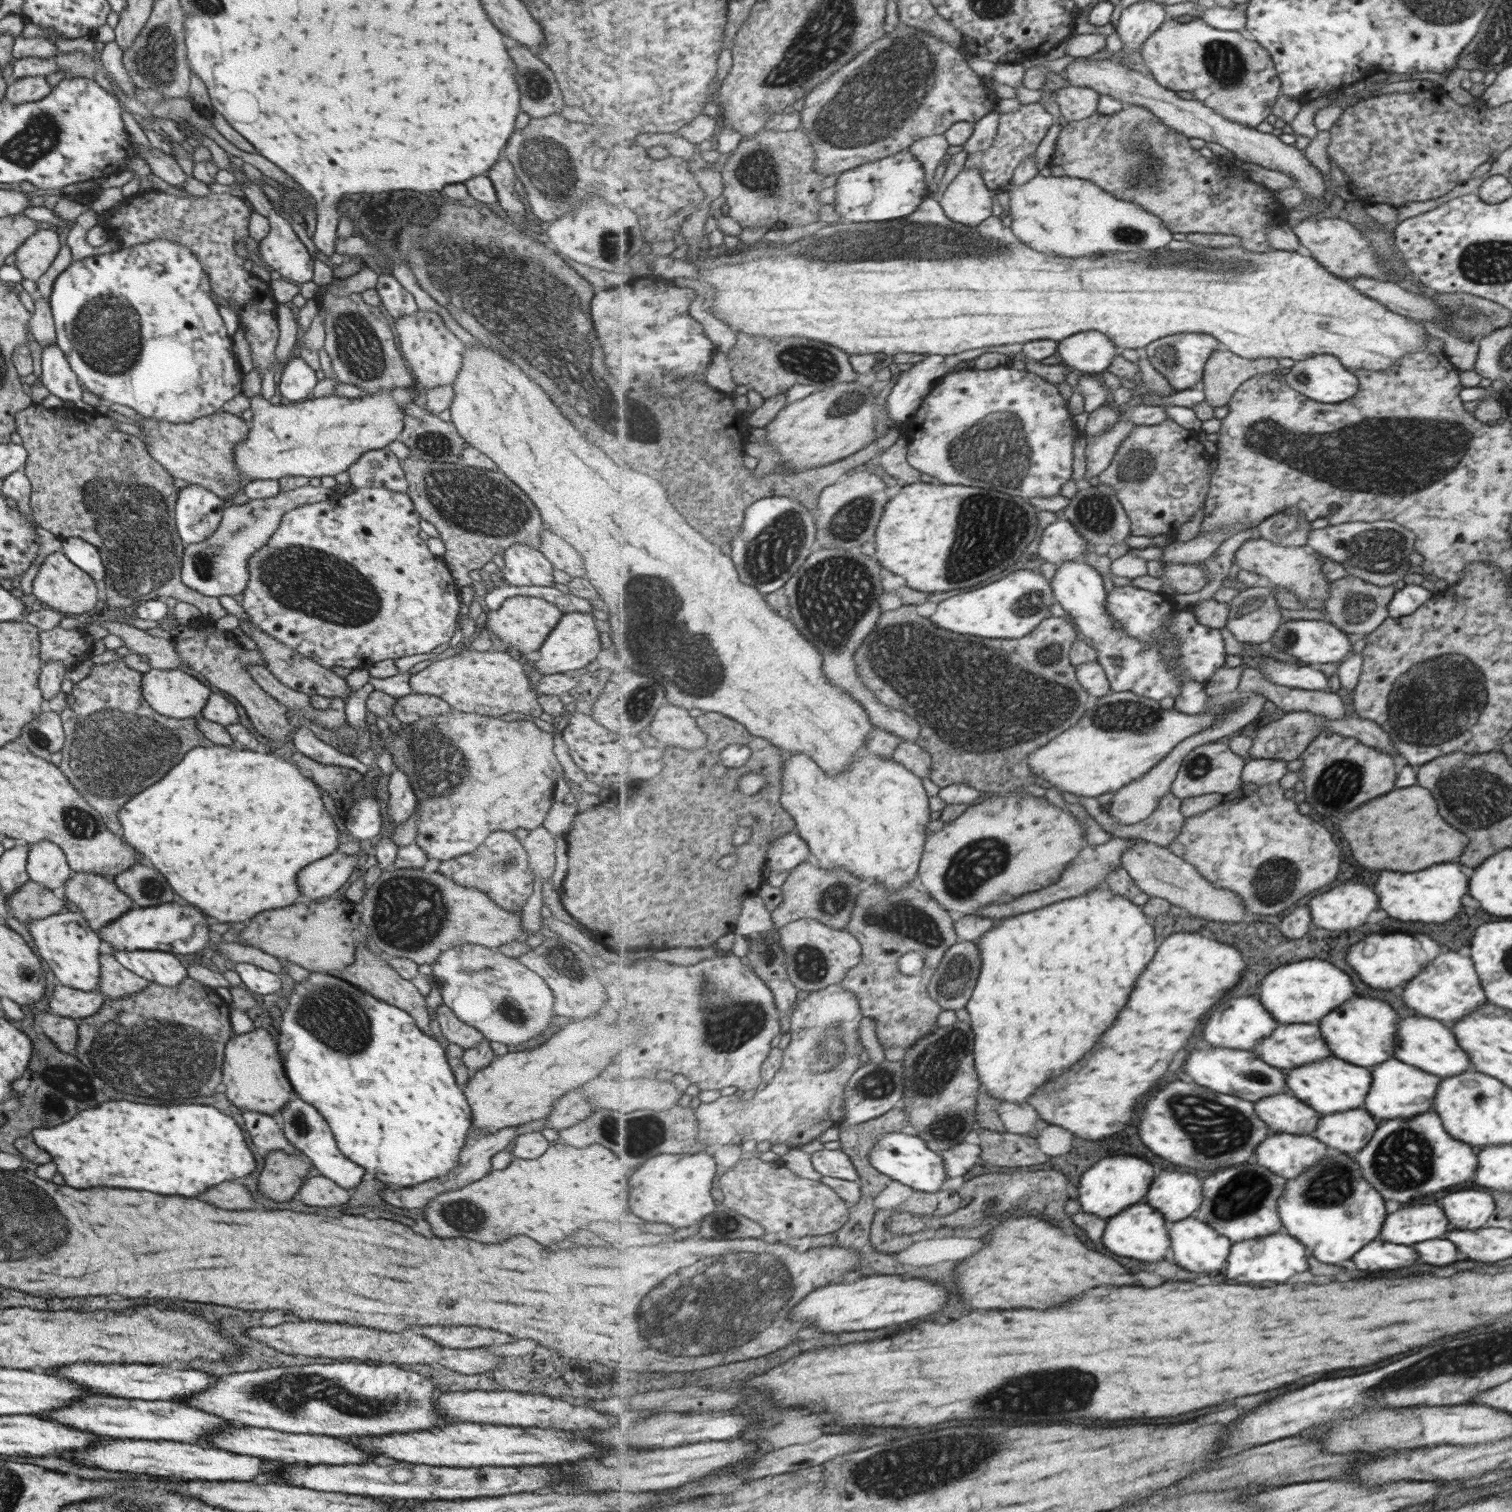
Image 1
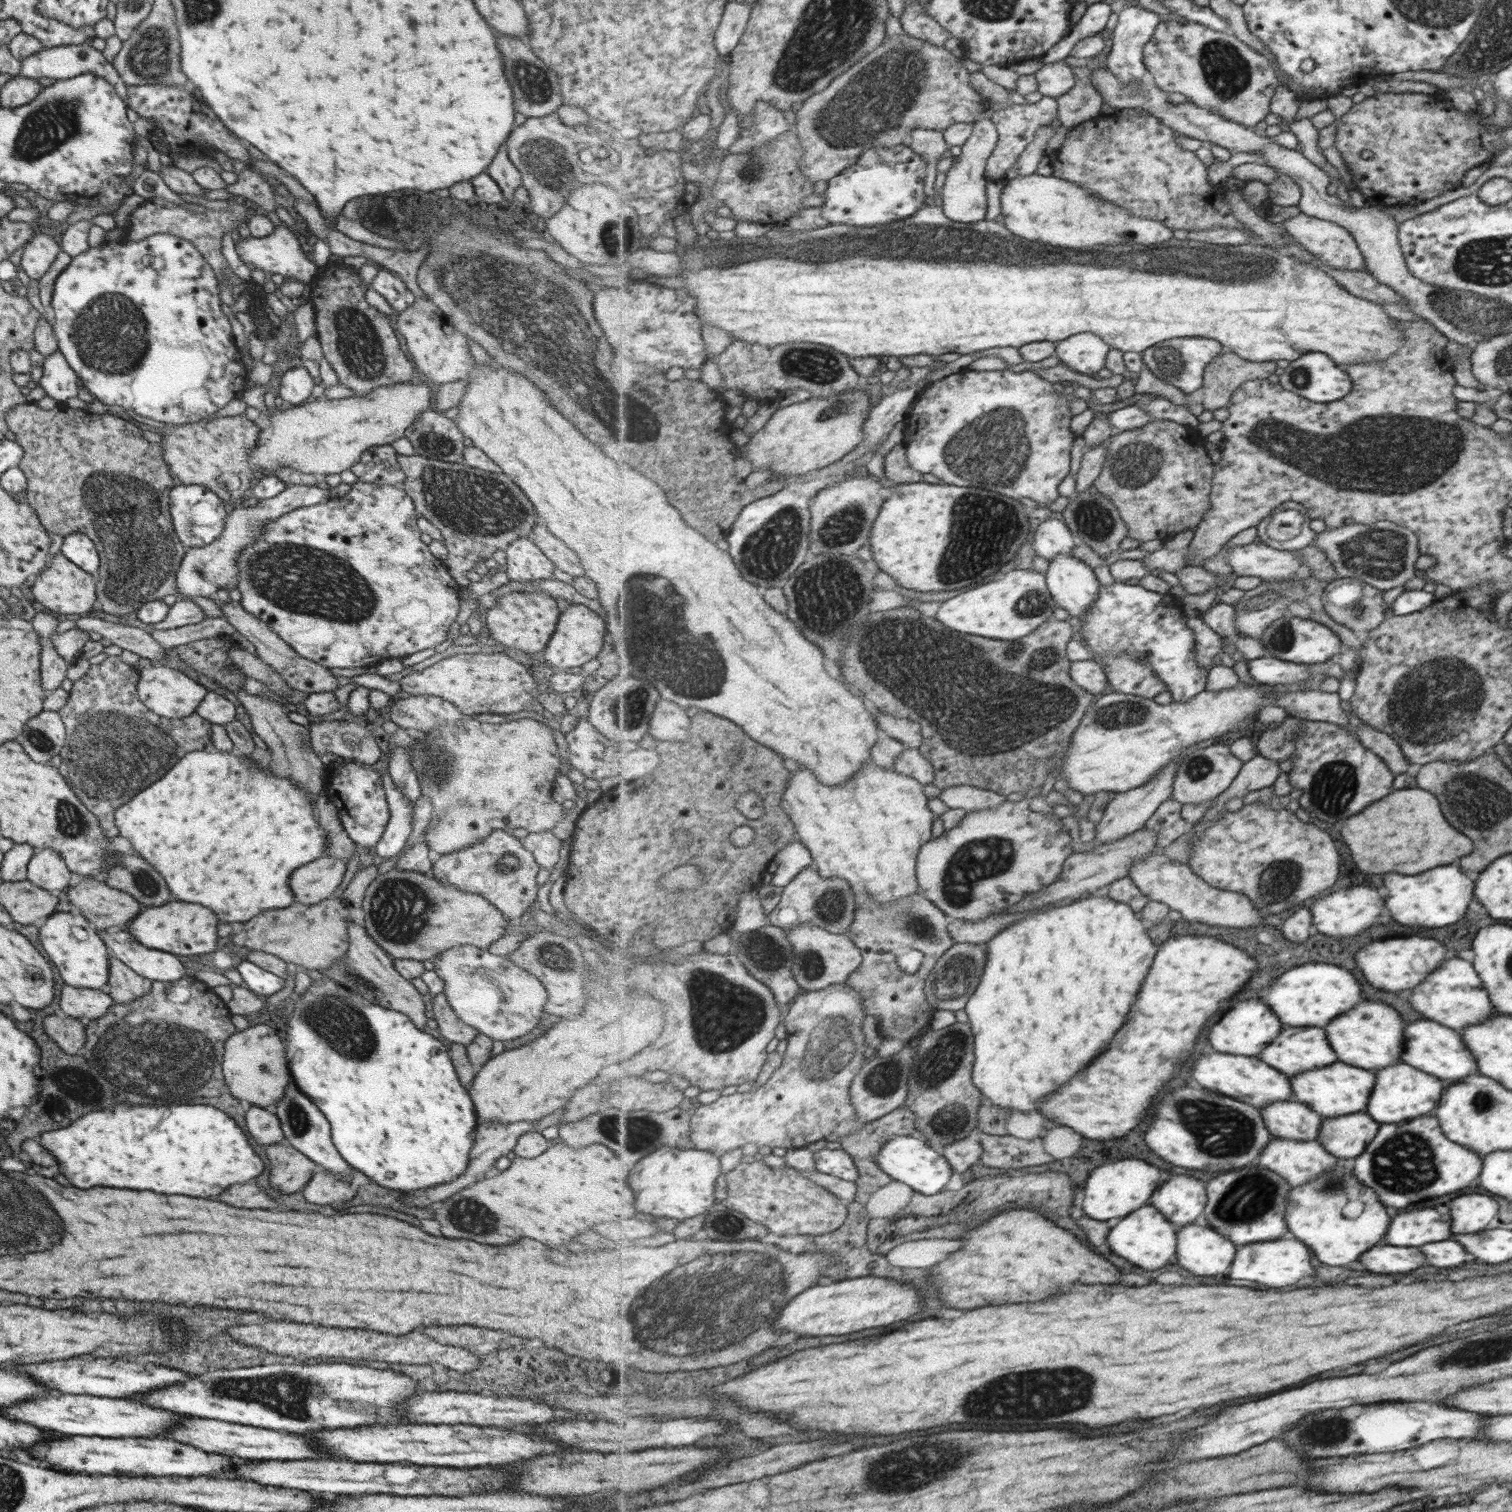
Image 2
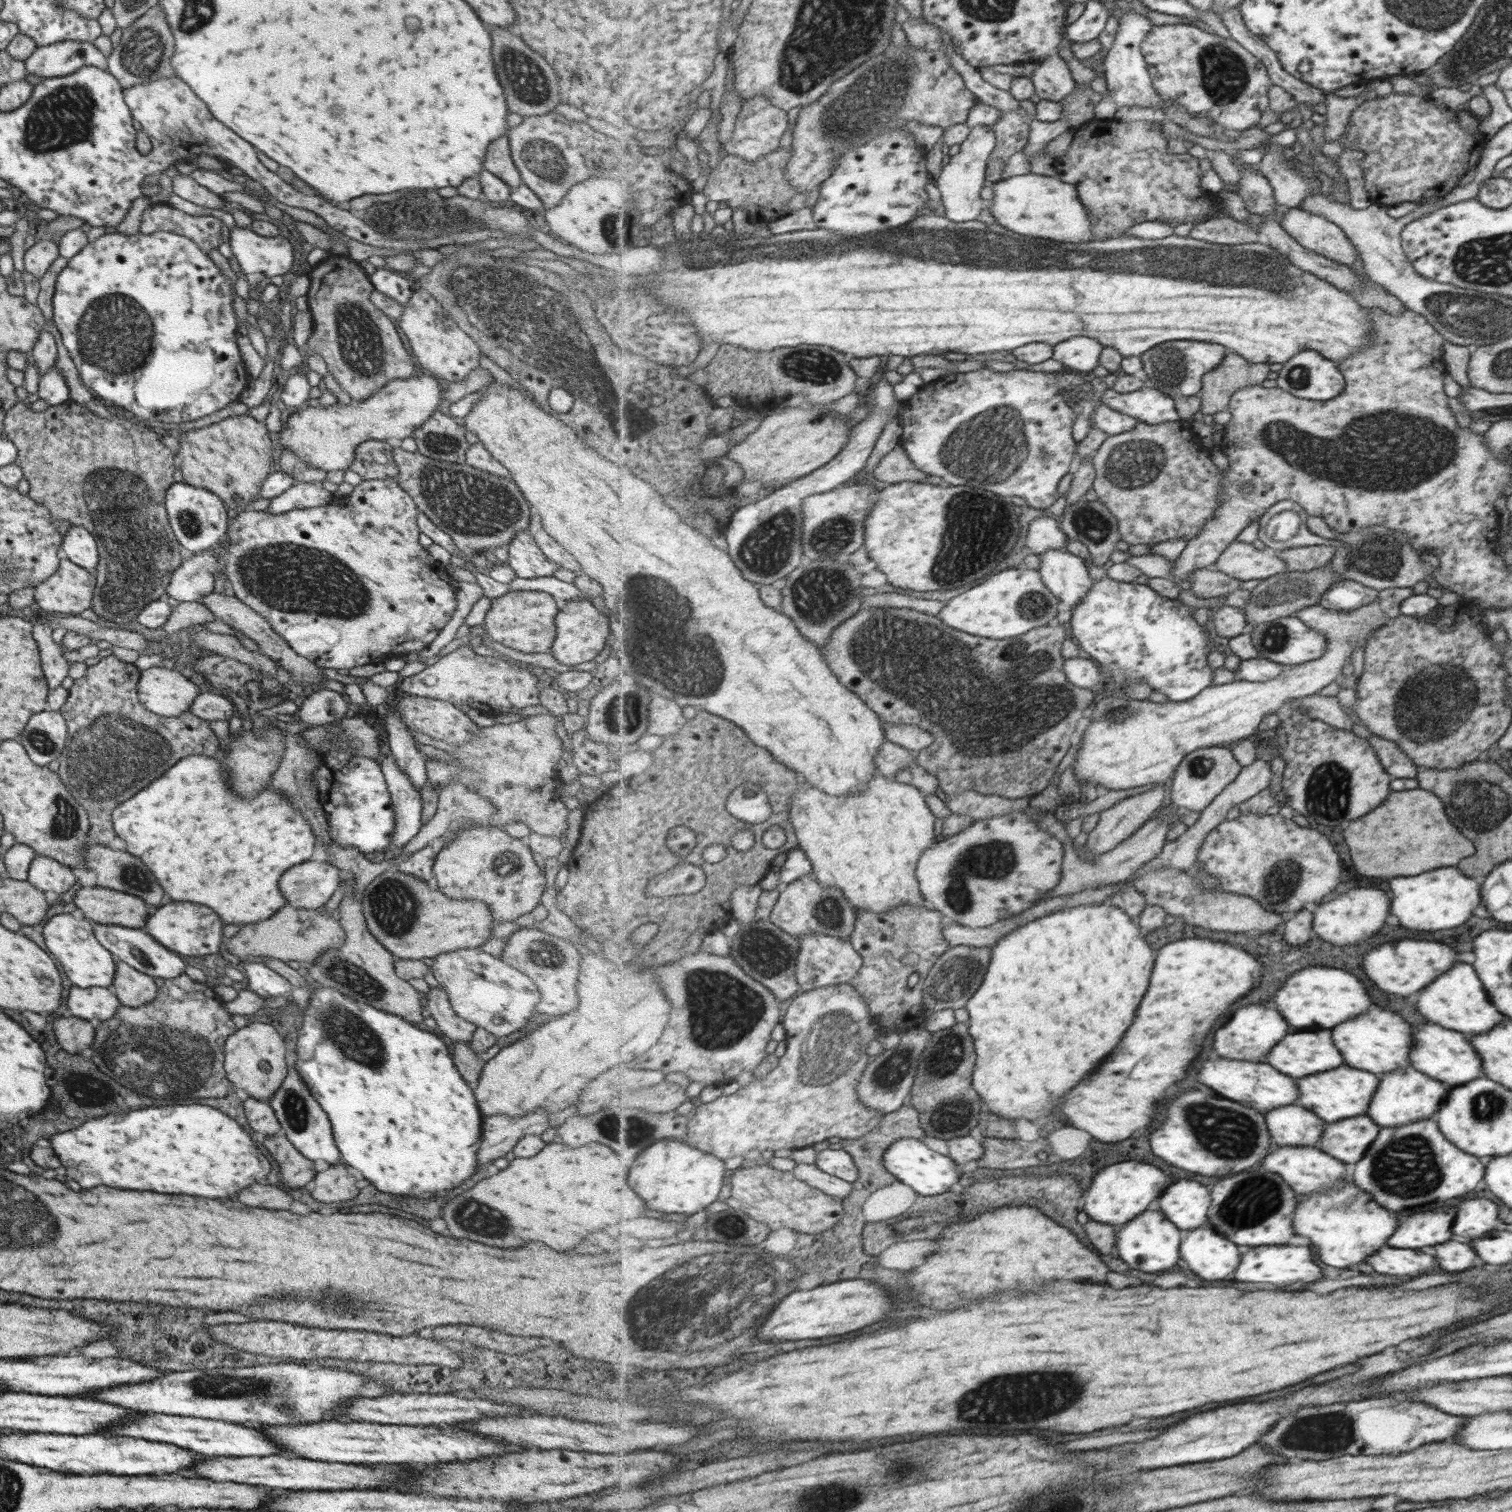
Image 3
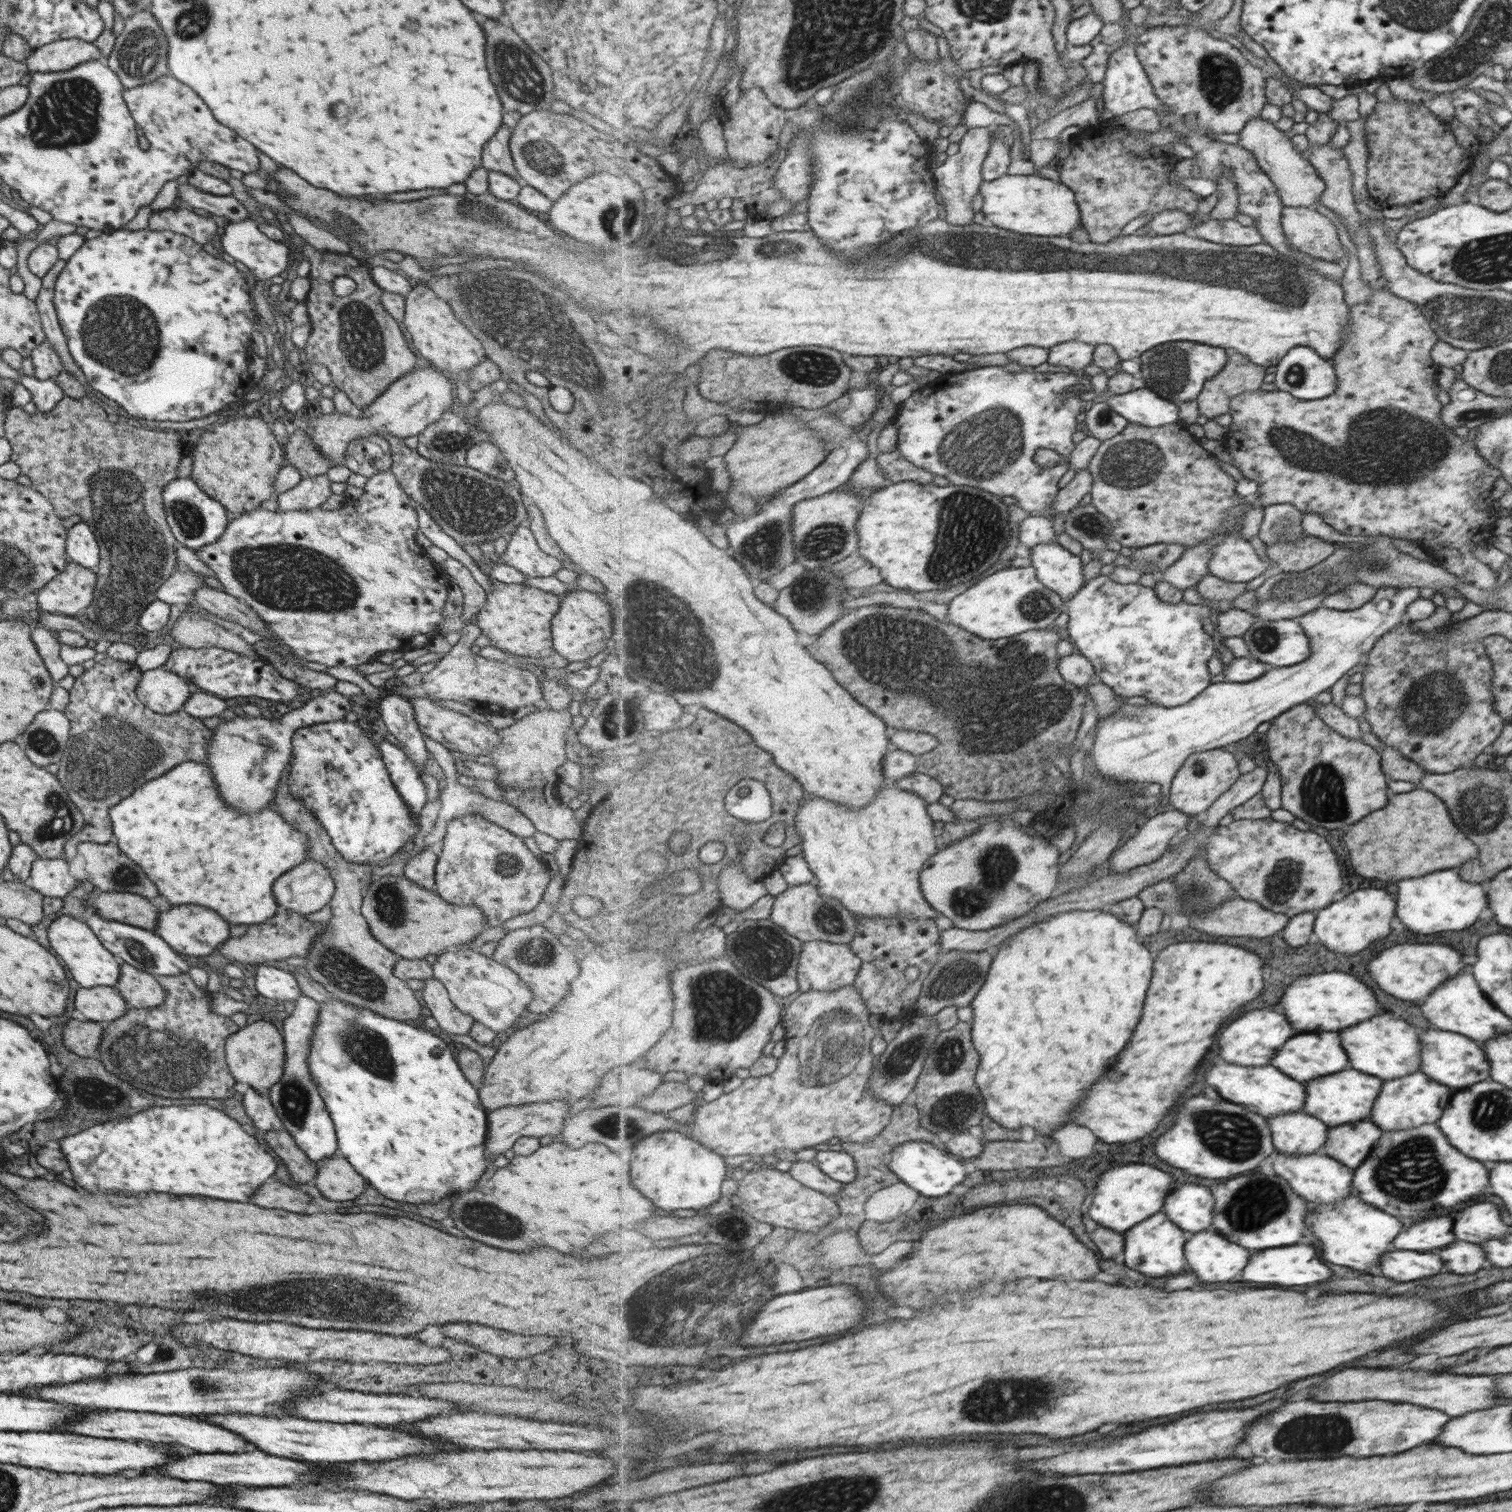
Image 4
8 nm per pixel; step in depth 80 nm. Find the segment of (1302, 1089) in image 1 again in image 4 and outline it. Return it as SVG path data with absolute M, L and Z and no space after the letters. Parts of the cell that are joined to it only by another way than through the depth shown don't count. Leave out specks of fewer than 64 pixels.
M1345 1070L1345 1072L1337 1072L1337 1076L1323 1076L1321 1080L1313 1080L1313 1084L1304 1084L1304 1086L1309 1088L1309 1092L1306 1092L1309 1098L1306 1096L1307 1104L1303 1104L1305 1110L1302 1108L1302 1111L1333 1128L1339 1127L1339 1124L1363 1120L1369 1114L1373 1100L1379 1094L1381 1080L1375 1076L1361 1074L1357 1070Z

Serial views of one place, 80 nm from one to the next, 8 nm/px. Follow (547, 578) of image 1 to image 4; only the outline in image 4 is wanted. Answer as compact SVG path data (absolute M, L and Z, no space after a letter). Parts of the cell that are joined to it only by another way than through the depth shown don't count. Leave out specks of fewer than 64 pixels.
M526 523L519 524L507 538L505 551L498 557L503 564L519 570L526 577L551 576L563 567L555 557L550 557L538 547Z

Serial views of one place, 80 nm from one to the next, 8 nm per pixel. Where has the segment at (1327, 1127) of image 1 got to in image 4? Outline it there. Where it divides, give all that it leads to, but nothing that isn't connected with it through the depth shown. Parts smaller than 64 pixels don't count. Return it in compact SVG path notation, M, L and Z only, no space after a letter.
M1371 1122L1343 1124L1341 1128L1328 1127L1326 1142L1319 1152L1355 1170L1375 1146L1379 1136L1381 1130Z

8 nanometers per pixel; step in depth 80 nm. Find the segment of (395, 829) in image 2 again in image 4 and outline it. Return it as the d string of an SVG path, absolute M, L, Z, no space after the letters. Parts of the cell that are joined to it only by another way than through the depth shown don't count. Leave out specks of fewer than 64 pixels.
M387 739L379 743L378 749L393 786L410 808L412 817L417 819L418 812L427 798L424 782L414 762Z

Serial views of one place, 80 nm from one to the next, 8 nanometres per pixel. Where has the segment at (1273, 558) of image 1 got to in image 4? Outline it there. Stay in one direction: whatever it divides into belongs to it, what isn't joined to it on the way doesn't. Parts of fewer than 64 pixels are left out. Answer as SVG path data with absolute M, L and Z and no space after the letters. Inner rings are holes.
M1239 532L1227 535L1212 548L1209 566L1210 574L1223 580L1246 583L1259 575L1269 575L1277 570L1275 562L1270 558L1263 561L1251 542ZM1269 565L1272 567L1267 570Z

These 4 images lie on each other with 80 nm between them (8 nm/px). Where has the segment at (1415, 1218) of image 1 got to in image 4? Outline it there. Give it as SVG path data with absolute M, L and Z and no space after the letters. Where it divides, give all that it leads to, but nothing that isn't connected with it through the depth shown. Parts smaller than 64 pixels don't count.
M1437 1216L1437 1218L1425 1218L1413 1226L1409 1226L1401 1236L1397 1236L1397 1244L1393 1244L1397 1250L1415 1250L1415 1252L1427 1252L1429 1248L1443 1248L1451 1244L1453 1232L1451 1232L1451 1218Z

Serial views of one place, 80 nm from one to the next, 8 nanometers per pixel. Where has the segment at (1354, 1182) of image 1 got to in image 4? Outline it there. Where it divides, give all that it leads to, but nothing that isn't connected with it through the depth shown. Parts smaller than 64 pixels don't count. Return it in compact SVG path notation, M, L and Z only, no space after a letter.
M1355 1190L1338 1202L1313 1205L1306 1223L1311 1230L1310 1234L1313 1234L1319 1242L1323 1242L1321 1256L1325 1256L1325 1260L1353 1270L1367 1270L1377 1266L1379 1256L1389 1248L1389 1242L1401 1230L1397 1218L1383 1214L1377 1208L1371 1208L1369 1204L1363 1204Z

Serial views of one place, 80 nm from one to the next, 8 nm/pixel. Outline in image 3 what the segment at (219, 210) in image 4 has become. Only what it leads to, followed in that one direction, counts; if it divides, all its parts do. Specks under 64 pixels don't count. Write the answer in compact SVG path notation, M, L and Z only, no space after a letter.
M183 174L172 178L172 194L203 208L222 210L224 205L224 200L219 195L209 192L191 177Z

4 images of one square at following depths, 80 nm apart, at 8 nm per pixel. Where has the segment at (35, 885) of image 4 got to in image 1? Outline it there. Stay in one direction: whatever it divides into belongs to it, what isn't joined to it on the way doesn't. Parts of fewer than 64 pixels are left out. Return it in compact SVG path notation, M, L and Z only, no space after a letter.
M49 841L28 845L26 873L28 880L43 885L49 890L64 886L70 878L70 869L59 846Z

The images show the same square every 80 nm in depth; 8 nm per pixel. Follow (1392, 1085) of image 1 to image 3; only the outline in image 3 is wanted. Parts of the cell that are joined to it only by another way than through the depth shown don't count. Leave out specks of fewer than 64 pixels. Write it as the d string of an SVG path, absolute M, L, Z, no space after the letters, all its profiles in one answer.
M1405 1068L1405 1072L1403 1070L1389 1072L1379 1080L1377 1092L1373 1094L1373 1098L1369 1102L1367 1116L1373 1116L1373 1120L1377 1120L1377 1124L1381 1124L1383 1128L1405 1126L1415 1120L1429 1119L1436 1114L1447 1098L1445 1094L1447 1094L1447 1088L1443 1088L1441 1082L1431 1080L1429 1076L1425 1076L1417 1070Z

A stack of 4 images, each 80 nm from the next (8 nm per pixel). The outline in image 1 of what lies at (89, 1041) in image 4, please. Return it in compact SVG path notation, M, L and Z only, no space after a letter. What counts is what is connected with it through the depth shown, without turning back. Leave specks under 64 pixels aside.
M51 1013L33 1015L39 1030L60 1050L72 1054L78 1043L77 1022Z

